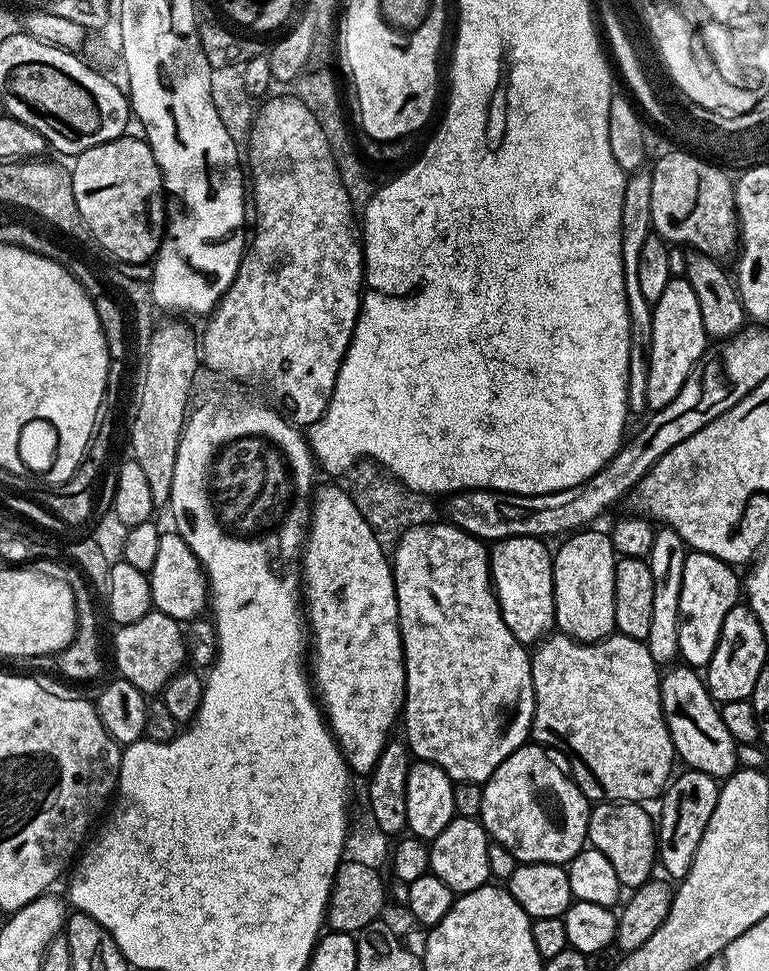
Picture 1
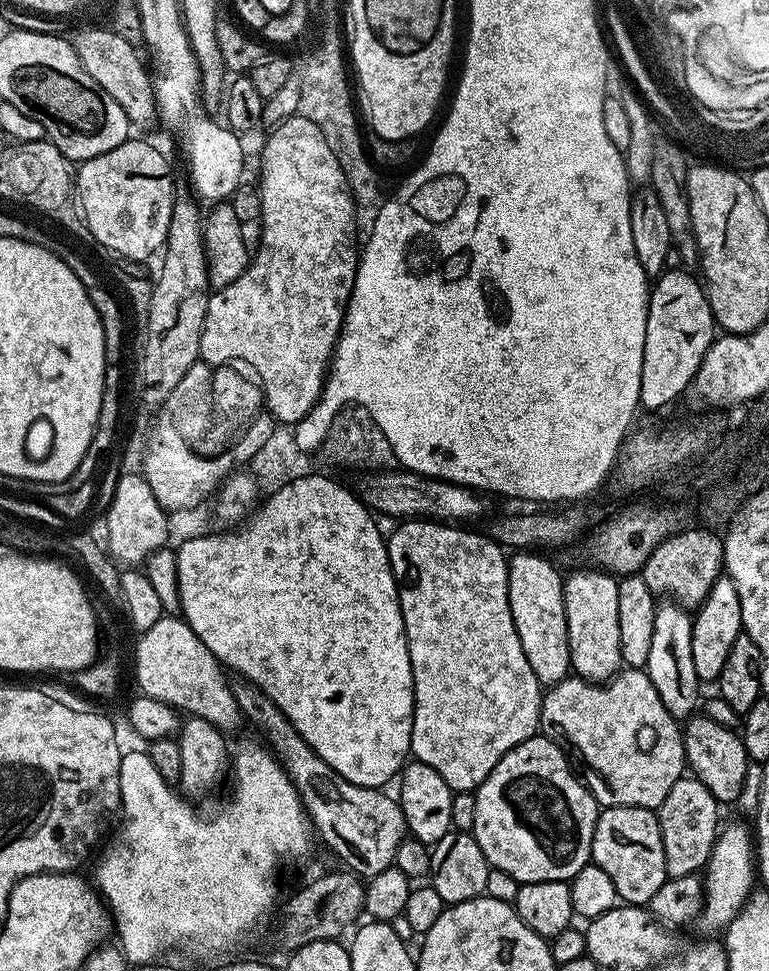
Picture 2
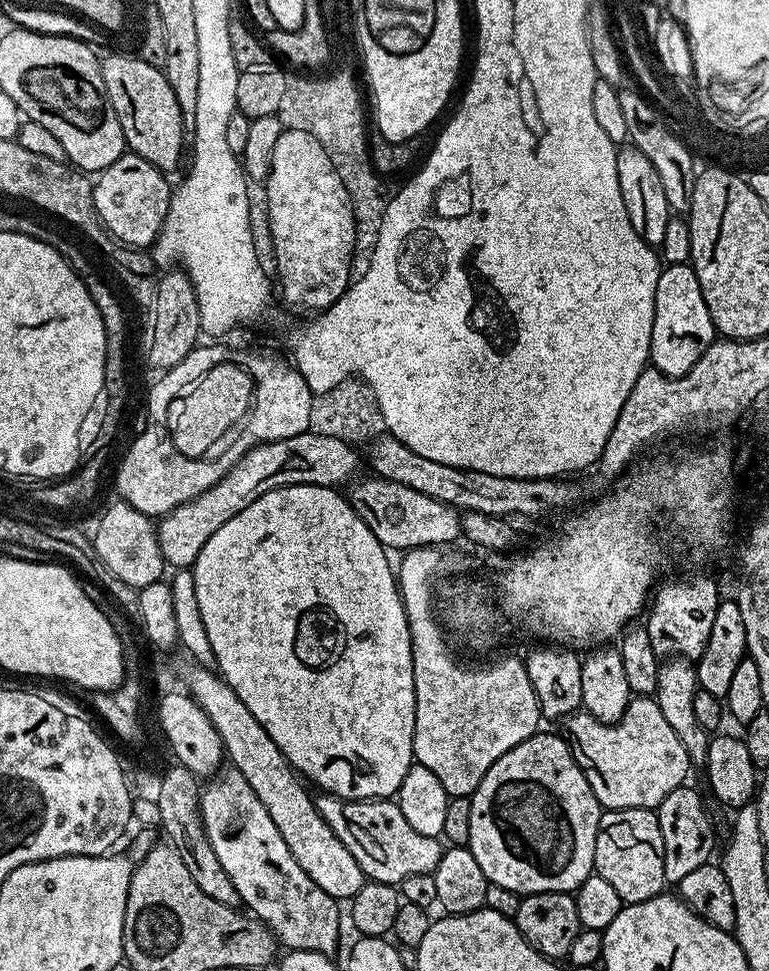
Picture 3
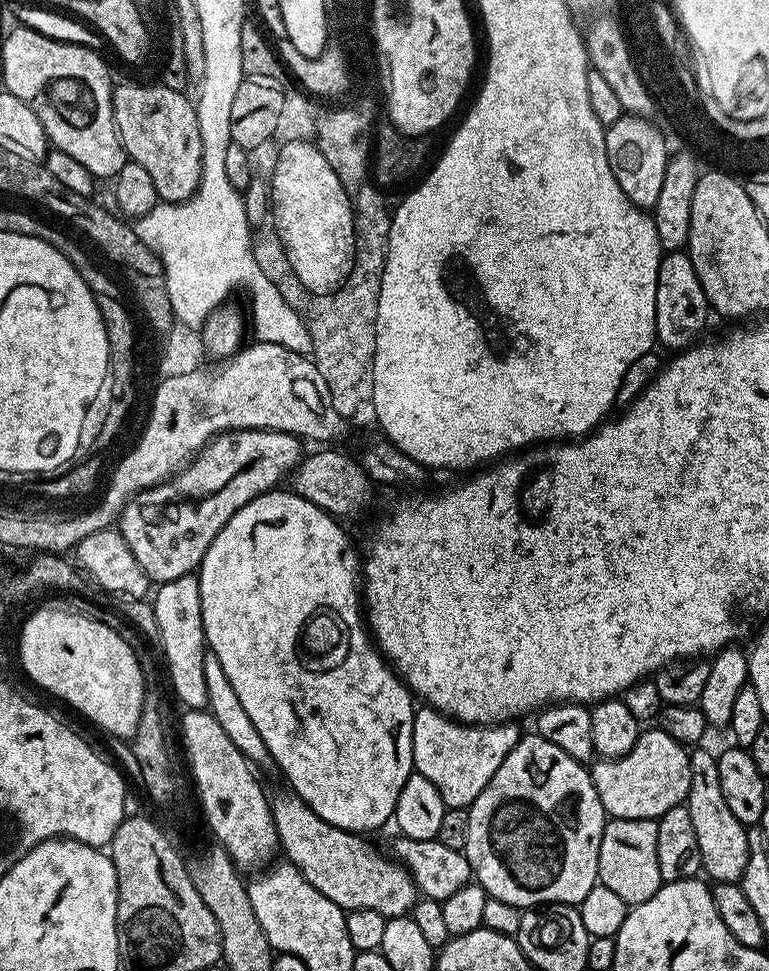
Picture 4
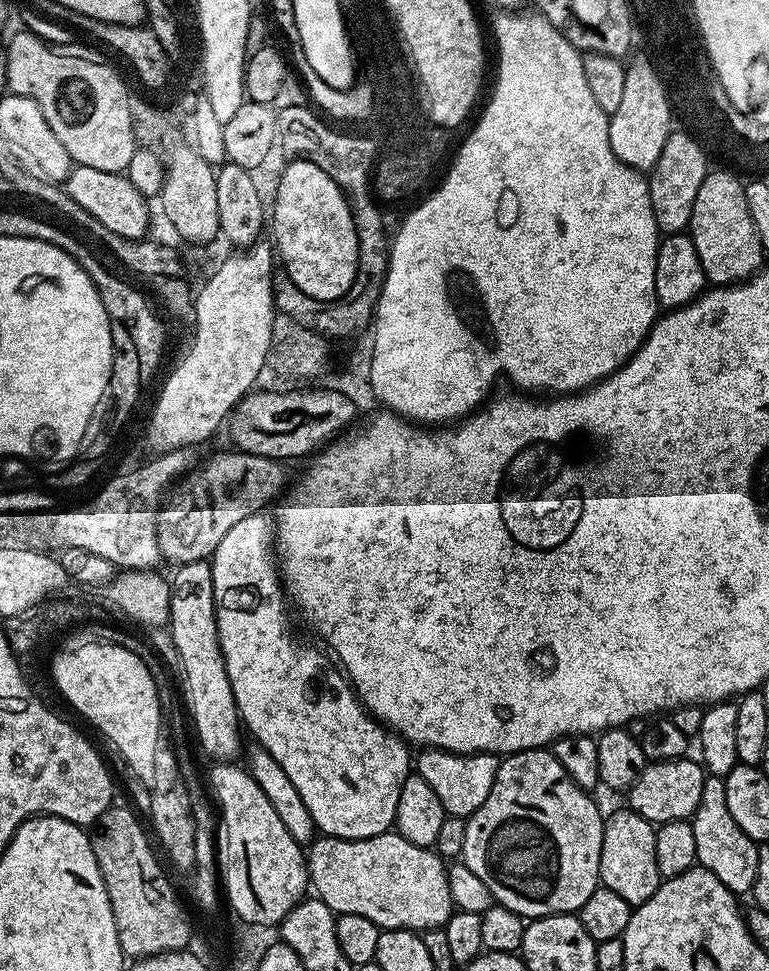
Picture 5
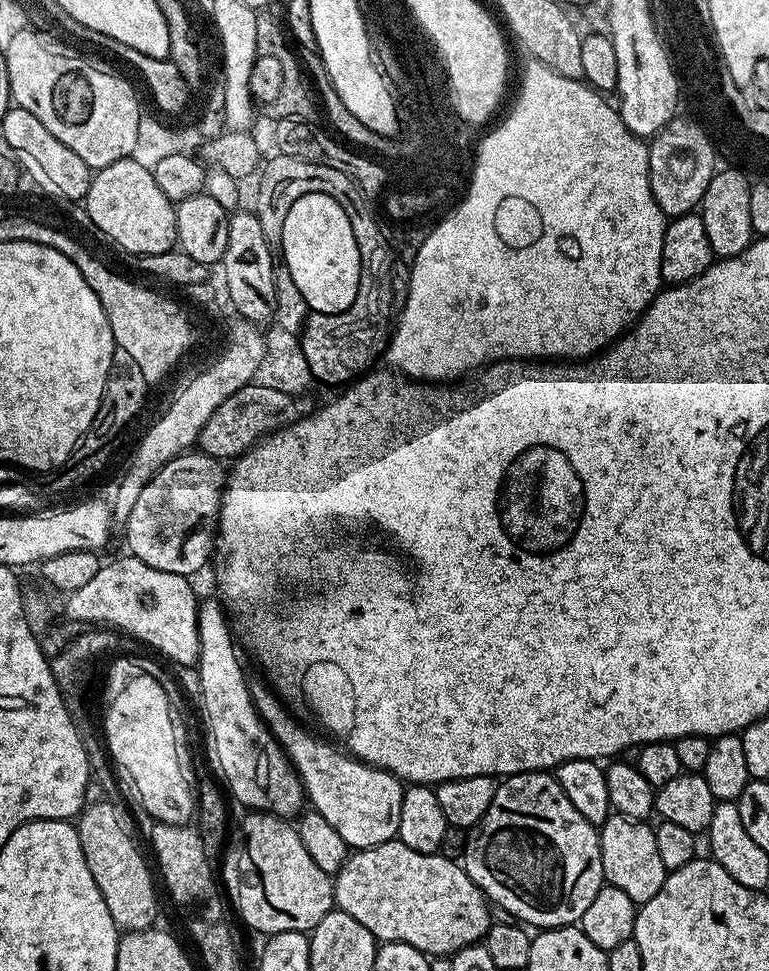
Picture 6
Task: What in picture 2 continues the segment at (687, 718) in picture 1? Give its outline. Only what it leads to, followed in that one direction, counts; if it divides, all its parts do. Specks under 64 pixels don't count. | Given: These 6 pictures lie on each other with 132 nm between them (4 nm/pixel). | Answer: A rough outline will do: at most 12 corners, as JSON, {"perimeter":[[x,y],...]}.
{"perimeter":[[703,714],[683,725],[684,758],[721,805],[750,763],[739,735]]}

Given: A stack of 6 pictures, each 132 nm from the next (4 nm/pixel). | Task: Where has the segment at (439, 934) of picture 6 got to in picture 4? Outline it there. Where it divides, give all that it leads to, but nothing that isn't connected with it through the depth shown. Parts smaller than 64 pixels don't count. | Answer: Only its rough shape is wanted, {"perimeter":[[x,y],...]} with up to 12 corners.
{"perimeter":[[301,796],[271,797],[287,863],[345,910],[406,916],[411,874]]}

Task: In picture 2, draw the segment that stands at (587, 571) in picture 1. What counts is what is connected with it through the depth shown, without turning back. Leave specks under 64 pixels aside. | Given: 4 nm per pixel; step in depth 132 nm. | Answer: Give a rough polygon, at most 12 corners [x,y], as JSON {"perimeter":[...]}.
{"perimeter":[[618,580],[564,582],[571,671],[607,682],[621,671]]}

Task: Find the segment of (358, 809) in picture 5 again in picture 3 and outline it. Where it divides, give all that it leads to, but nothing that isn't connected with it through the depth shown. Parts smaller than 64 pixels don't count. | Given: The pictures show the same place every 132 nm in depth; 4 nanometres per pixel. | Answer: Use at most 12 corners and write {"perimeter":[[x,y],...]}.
{"perimeter":[[262,494],[191,570],[215,667],[305,781],[414,763],[389,553]]}

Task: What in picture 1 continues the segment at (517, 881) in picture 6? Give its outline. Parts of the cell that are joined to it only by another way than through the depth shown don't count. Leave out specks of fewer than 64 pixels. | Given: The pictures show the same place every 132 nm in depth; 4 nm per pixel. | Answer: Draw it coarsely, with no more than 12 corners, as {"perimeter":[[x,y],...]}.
{"perimeter":[[535,742],[482,785],[478,817],[522,864],[567,865],[590,801]]}

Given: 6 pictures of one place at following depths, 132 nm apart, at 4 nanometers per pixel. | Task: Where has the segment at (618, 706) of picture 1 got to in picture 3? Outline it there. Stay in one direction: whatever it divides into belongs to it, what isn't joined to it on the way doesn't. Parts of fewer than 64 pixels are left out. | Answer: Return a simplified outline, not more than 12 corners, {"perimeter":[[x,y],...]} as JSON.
{"perimeter":[[652,696],[616,724],[563,721],[601,809],[651,808],[685,783],[686,746]]}

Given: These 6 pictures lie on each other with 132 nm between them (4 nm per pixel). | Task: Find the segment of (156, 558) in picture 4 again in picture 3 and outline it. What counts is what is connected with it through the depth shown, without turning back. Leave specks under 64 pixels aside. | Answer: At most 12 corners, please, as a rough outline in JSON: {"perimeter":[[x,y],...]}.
{"perimeter":[[310,431],[257,444],[159,517],[165,565],[191,568],[218,526],[270,490],[357,475],[355,450]]}

